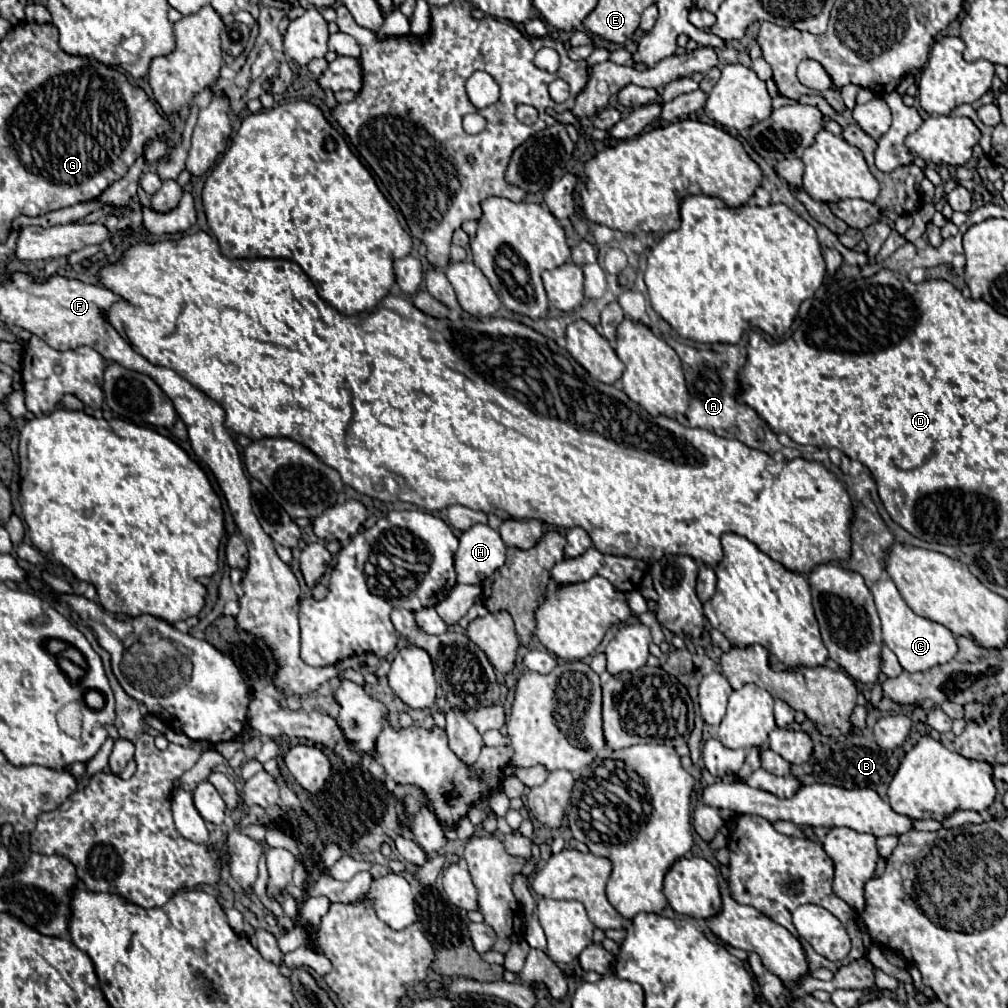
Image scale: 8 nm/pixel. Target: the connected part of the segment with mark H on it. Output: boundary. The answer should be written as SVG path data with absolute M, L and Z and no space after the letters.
M473 525L469 531L465 531L459 537L459 549L455 553L457 583L481 585L491 573L495 573L495 569L505 565L505 553L507 553L507 547L497 531L493 531L489 525Z

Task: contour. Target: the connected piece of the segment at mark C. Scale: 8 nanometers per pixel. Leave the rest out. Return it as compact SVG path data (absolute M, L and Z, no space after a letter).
M877 581L871 587L871 593L875 597L875 605L877 605L877 613L881 617L881 629L883 629L883 643L897 655L901 667L909 673L925 673L927 669L935 667L935 665L943 665L947 661L953 659L953 655L959 651L957 647L957 639L955 635L929 619L923 619L919 615L915 615L909 605L903 601L901 593L897 591L893 581Z

